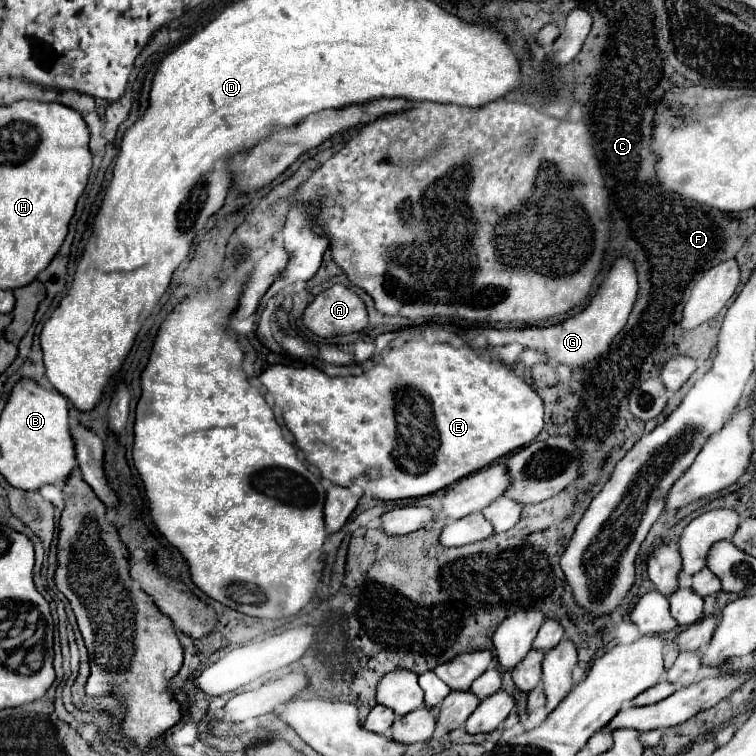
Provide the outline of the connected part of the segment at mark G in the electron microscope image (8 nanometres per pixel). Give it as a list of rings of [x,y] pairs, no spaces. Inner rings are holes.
[[[618,255],[614,259],[614,263],[610,265],[608,277],[604,277],[602,285],[590,297],[588,305],[580,313],[568,317],[566,321],[562,321],[558,325],[550,325],[550,327],[484,329],[484,335],[486,335],[488,345],[492,345],[492,347],[516,341],[524,347],[536,347],[536,349],[546,351],[548,357],[558,361],[560,365],[578,369],[578,367],[584,367],[584,363],[588,363],[590,359],[596,359],[600,353],[604,353],[608,349],[608,345],[612,343],[612,339],[616,337],[616,333],[626,325],[626,319],[636,301],[636,291],[638,291],[638,283],[636,283],[634,263],[630,259],[626,259],[626,255]]]

